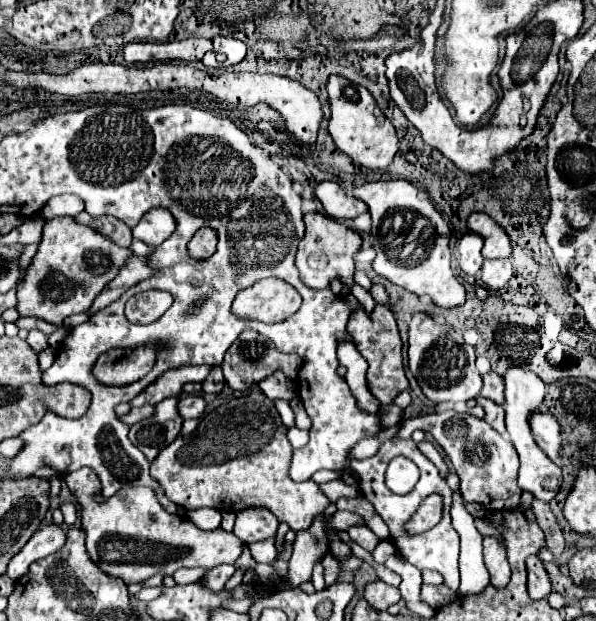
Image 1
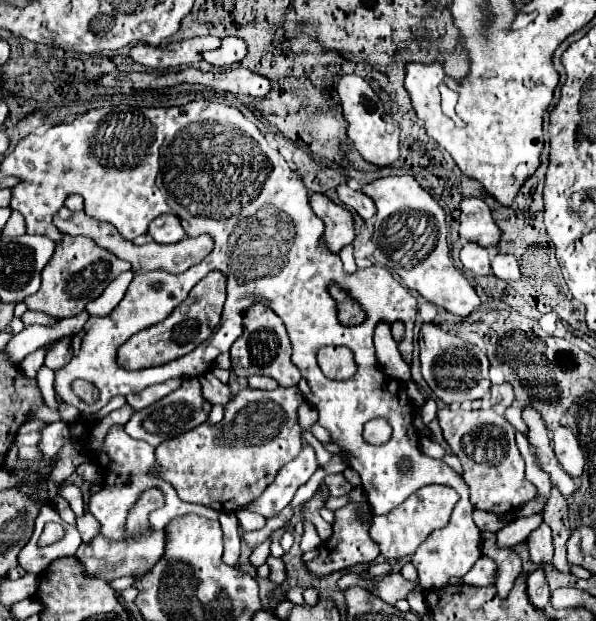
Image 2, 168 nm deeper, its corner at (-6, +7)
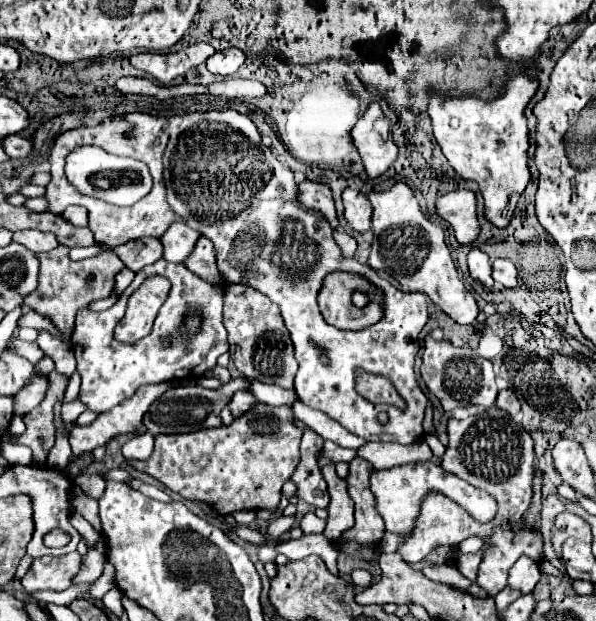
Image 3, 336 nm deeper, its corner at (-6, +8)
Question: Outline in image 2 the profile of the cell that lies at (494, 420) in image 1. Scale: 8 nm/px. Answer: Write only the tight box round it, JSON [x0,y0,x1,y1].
[515,431,553,497]

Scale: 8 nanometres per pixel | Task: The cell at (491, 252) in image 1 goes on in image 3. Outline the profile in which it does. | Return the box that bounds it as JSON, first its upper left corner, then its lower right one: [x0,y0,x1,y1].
[437,189,481,245]

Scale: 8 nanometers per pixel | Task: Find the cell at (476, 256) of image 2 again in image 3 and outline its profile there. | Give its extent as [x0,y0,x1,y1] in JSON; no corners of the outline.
[467,247,493,287]

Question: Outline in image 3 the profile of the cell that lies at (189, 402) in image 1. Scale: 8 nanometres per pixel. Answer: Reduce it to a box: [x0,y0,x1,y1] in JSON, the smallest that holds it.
[227,391,255,417]

